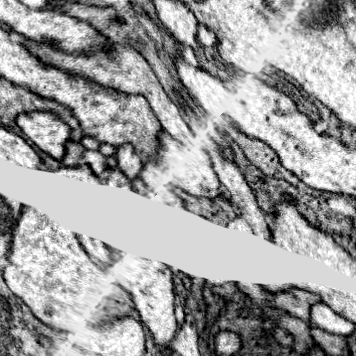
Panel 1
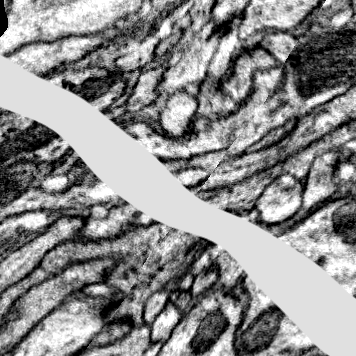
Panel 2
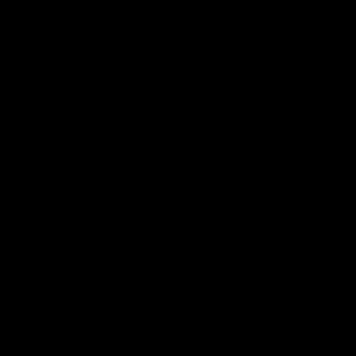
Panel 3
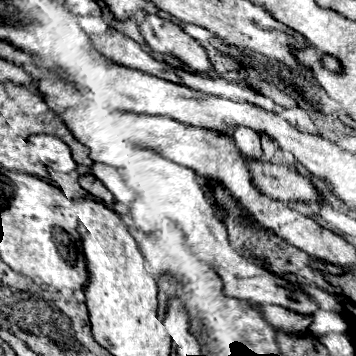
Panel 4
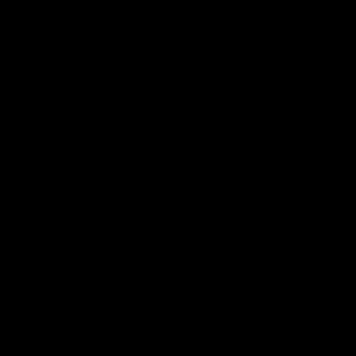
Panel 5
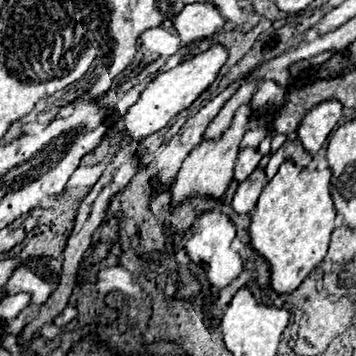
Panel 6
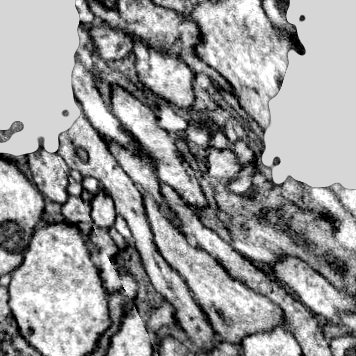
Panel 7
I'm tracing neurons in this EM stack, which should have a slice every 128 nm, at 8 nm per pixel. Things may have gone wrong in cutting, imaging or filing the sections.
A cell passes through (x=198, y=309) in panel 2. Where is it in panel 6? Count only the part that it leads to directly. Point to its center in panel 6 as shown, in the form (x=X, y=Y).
(x=291, y=231)

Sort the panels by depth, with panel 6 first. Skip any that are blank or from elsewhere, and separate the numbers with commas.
6, 1, 7, 4, 2

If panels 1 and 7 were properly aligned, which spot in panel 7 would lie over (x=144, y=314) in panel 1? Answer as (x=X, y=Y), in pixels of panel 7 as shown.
(x=112, y=345)

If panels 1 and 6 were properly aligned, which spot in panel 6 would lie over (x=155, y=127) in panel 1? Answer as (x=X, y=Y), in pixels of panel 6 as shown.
(x=223, y=150)

